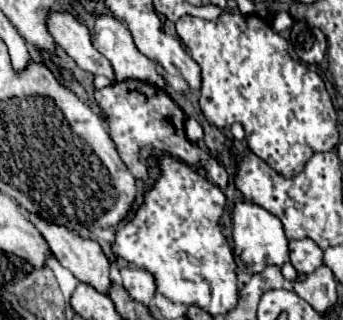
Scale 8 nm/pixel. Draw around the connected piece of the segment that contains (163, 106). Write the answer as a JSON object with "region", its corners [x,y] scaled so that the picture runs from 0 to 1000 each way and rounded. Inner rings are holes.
{"region":[[[367,250],[367,256],[338,256],[338,263],[315,269],[315,275],[280,281],[274,306],[280,306],[280,319],[292,325],[292,338],[303,344],[309,369],[321,381],[315,388],[321,425],[332,431],[362,513],[379,525],[379,538],[397,556],[426,556],[431,550],[426,519],[402,494],[408,456],[431,450],[431,456],[443,456],[443,463],[455,463],[466,475],[484,475],[496,488],[525,494],[531,506],[542,506],[554,519],[577,519],[583,500],[601,500],[612,563],[630,581],[659,588],[665,538],[624,494],[612,494],[589,463],[577,463],[571,450],[560,450],[542,431],[542,419],[536,419],[542,356],[525,344],[525,331],[478,281],[461,281],[461,275],[449,275],[449,269],[426,263],[426,256],[408,256],[408,250]]]}

